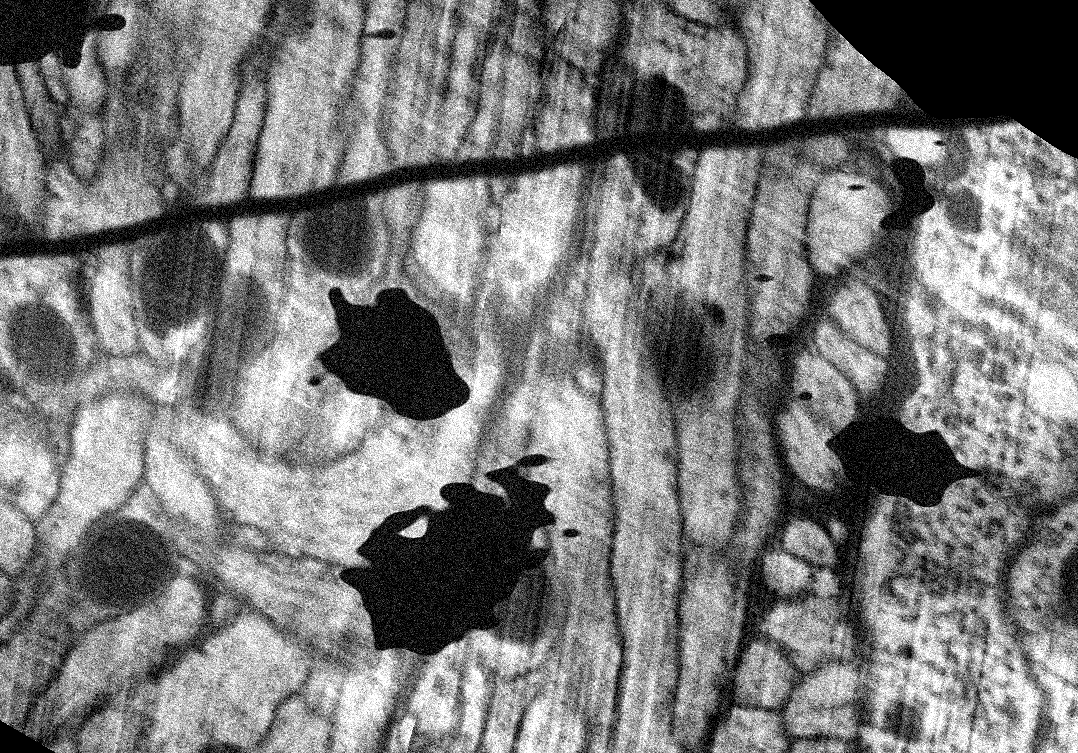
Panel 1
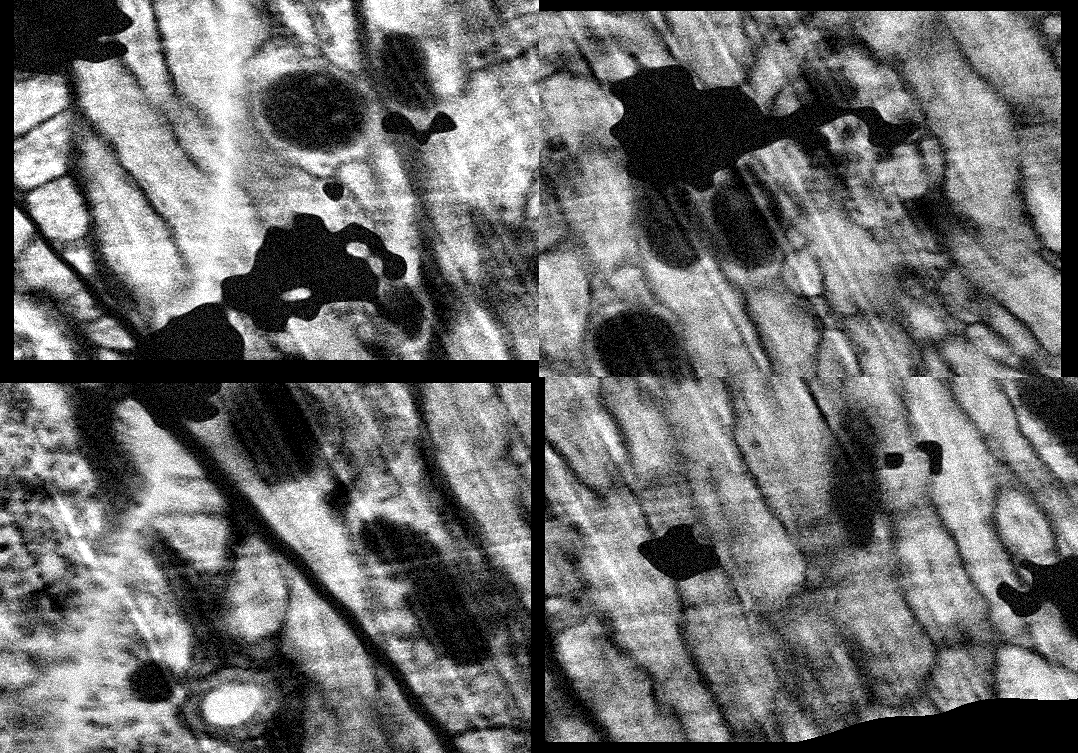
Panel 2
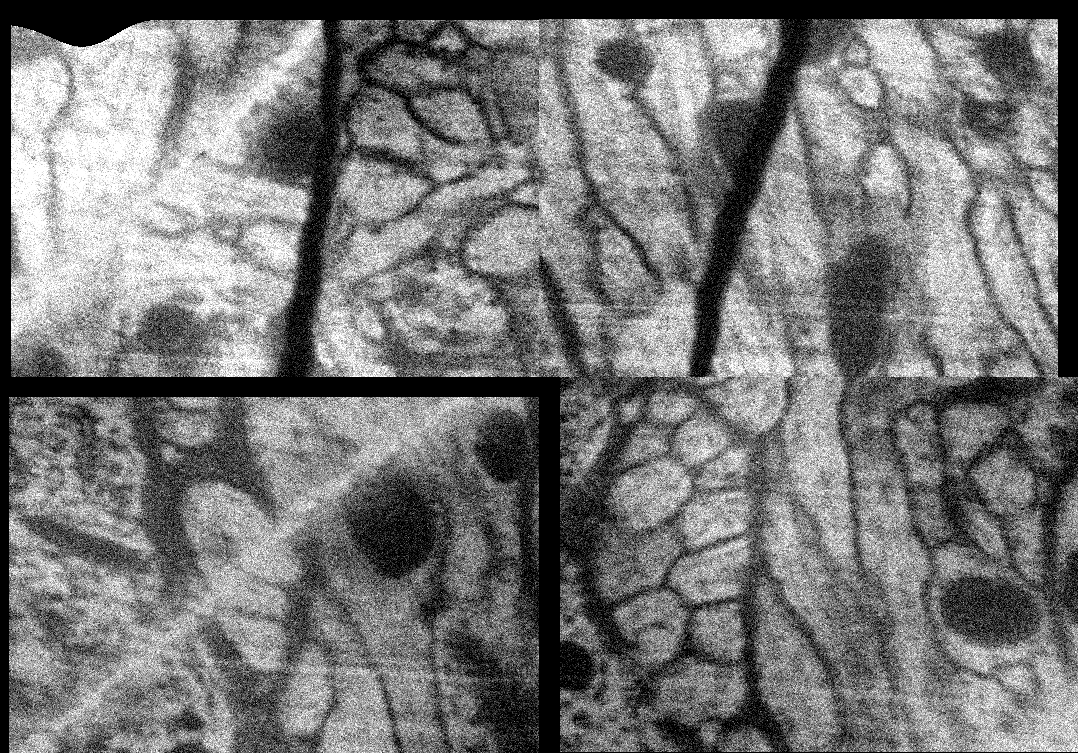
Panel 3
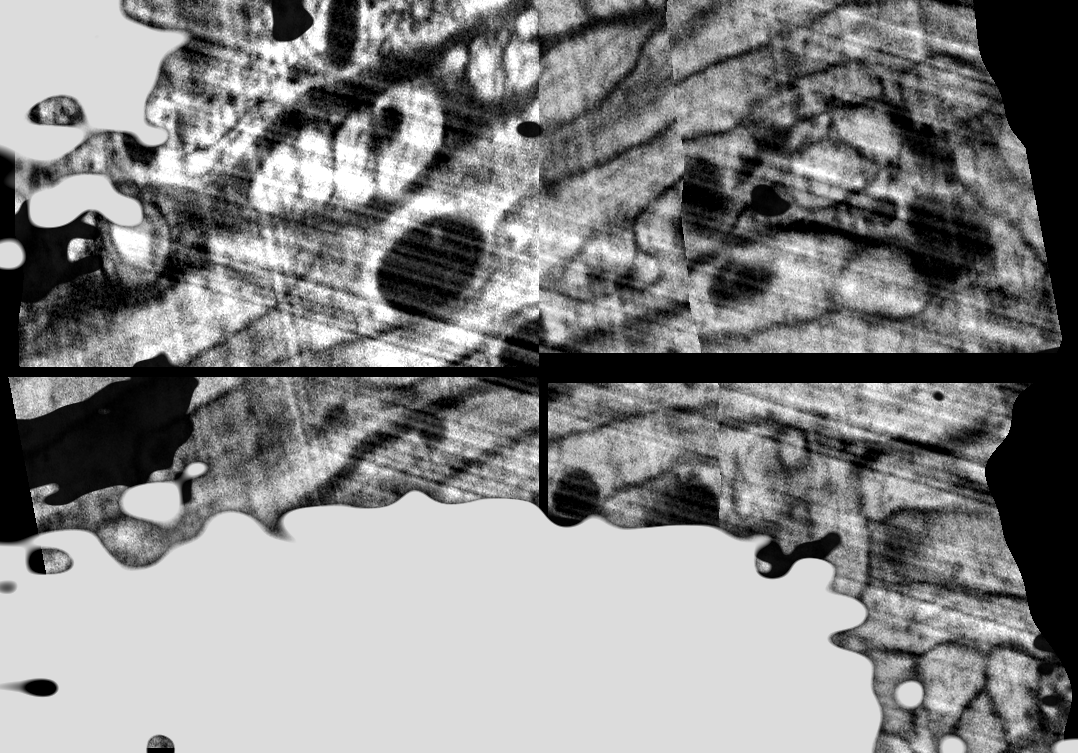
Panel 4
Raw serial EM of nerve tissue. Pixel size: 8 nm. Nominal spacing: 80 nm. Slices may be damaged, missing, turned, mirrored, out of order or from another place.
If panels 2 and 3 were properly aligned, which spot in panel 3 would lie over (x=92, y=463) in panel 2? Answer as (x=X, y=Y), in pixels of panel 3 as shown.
(x=148, y=533)

